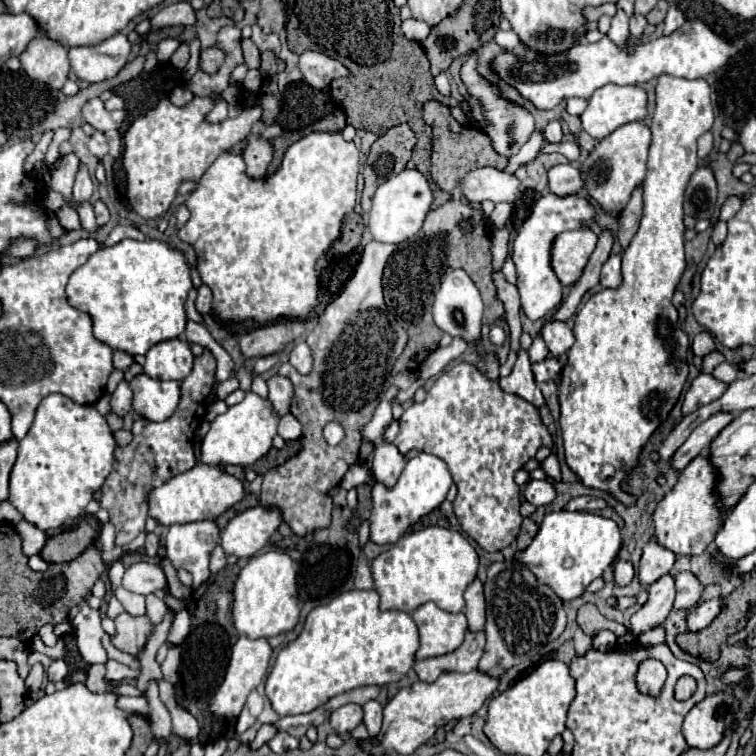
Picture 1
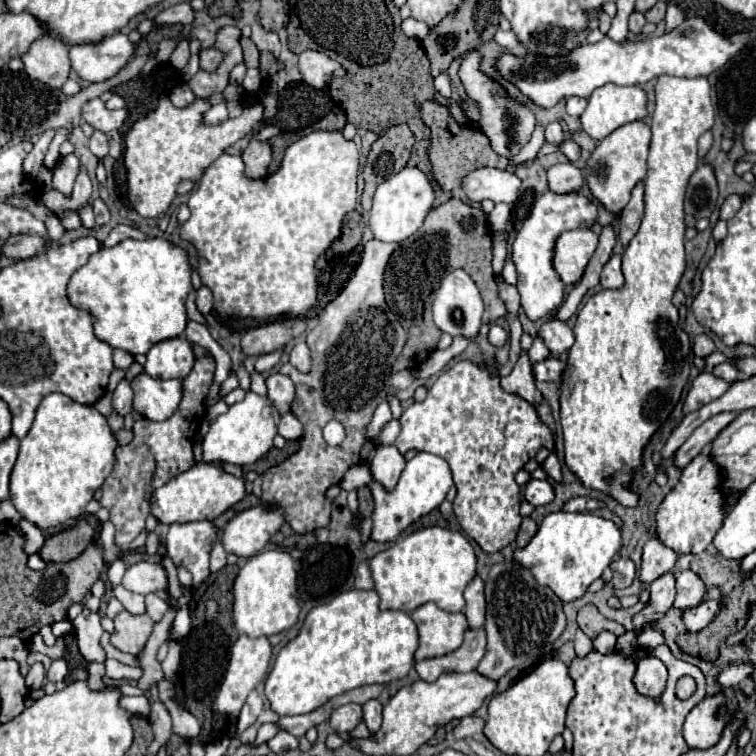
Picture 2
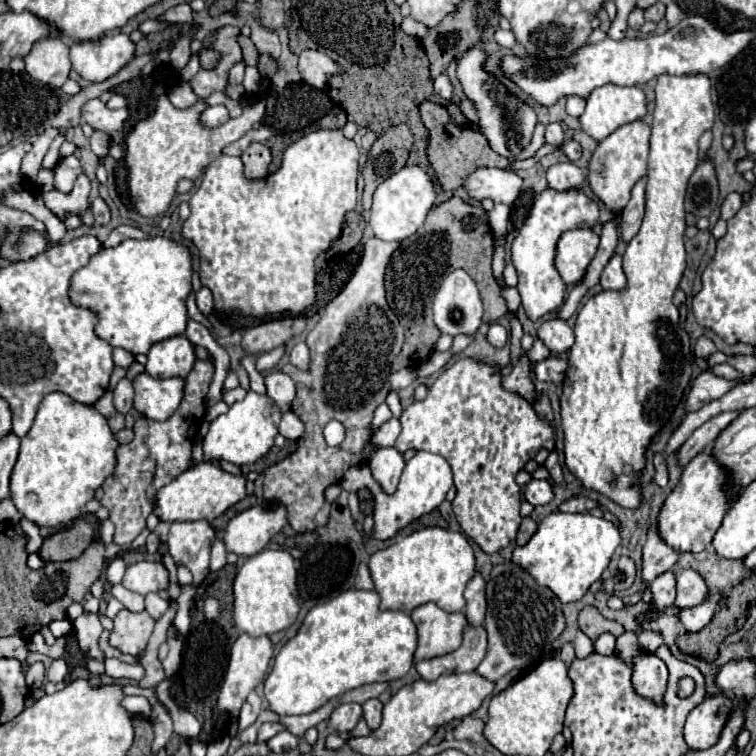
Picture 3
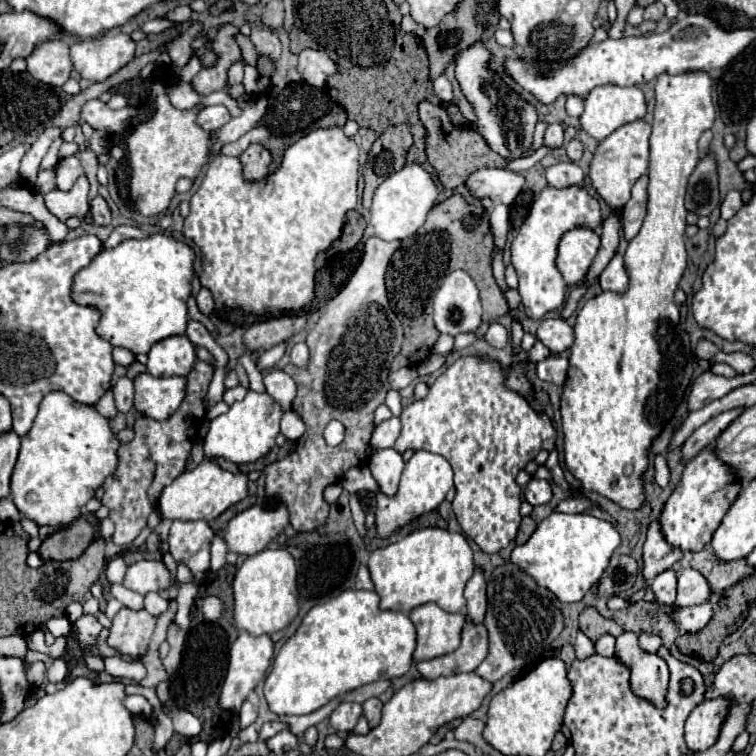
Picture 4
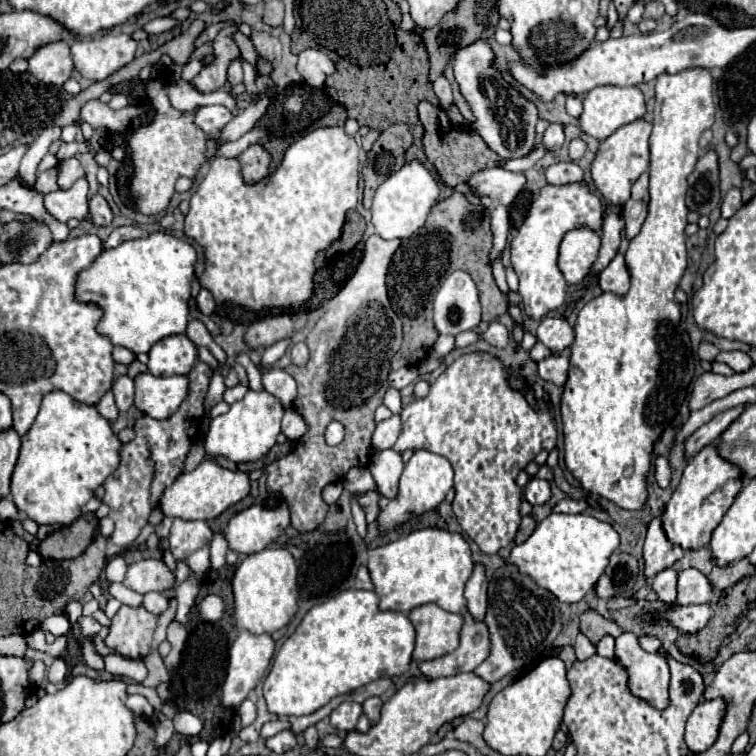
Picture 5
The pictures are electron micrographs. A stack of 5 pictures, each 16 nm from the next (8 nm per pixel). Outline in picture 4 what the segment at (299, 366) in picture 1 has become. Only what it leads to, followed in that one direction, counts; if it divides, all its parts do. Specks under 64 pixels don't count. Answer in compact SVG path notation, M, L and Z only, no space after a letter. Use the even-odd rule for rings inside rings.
M304 342L294 344L292 352L290 352L290 358L292 358L294 366L306 366L308 364L308 346Z

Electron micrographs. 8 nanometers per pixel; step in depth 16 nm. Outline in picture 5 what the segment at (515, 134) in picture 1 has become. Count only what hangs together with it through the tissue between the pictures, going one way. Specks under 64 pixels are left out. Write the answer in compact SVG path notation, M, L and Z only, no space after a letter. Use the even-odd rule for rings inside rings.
M480 38L450 56L450 66L454 68L454 78L458 88L468 102L476 122L472 130L482 136L486 146L500 158L526 158L536 150L536 122L538 108L532 100L524 98L514 86L510 86L502 72L494 66L494 50L488 40Z

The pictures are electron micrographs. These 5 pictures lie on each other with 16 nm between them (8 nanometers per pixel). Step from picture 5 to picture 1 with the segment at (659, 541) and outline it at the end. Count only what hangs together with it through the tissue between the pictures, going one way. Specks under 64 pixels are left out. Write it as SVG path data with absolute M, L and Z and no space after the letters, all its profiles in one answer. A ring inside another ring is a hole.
M650 538L644 546L642 562L640 562L640 584L650 586L660 576L668 574L676 562L676 554L656 542L656 538Z

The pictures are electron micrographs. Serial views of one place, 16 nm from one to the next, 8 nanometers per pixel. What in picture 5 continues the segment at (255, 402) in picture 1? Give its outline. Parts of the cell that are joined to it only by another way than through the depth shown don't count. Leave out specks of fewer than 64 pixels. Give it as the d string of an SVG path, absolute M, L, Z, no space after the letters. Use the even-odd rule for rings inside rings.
M248 390L246 396L238 402L234 402L226 414L216 416L212 420L210 430L204 438L206 452L210 452L214 456L216 454L226 456L232 462L258 460L276 444L276 438L282 430L282 424L280 424L282 416L284 416L284 408L276 396L272 396L266 390L260 390L260 392Z

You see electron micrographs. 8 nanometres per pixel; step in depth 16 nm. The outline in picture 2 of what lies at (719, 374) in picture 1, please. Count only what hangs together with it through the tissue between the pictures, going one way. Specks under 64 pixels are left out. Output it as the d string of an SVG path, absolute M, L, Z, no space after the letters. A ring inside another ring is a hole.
M724 362L722 364L715 366L712 373L715 376L718 376L718 378L722 378L727 382L733 382L739 379L744 379L745 377L740 376L740 372L738 372L738 370L736 370L736 368L728 362Z

